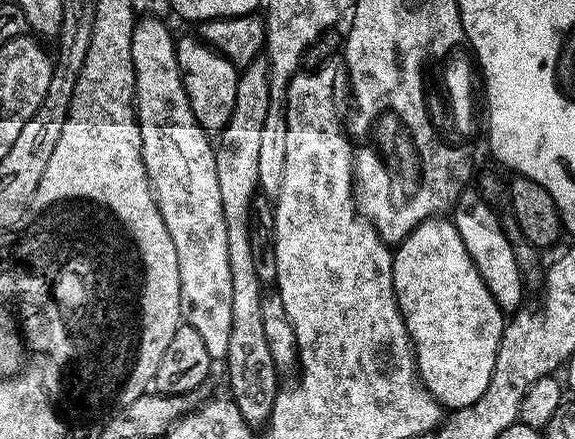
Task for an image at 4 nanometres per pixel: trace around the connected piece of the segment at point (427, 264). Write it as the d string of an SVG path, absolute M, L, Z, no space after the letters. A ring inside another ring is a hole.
M447 217L426 219L394 248L391 264L395 296L407 331L411 334L415 364L423 386L444 408L458 409L473 405L473 401L485 393L489 377L493 377L493 361L497 361L497 349L501 345L505 312L486 288L455 224Z

